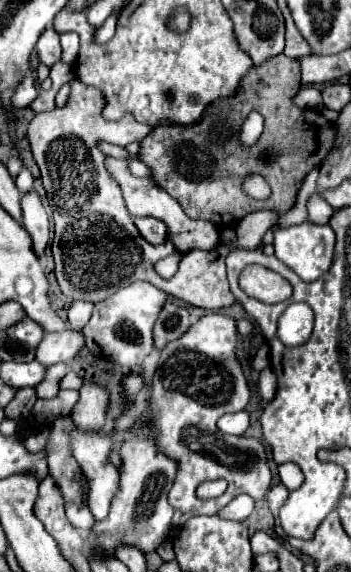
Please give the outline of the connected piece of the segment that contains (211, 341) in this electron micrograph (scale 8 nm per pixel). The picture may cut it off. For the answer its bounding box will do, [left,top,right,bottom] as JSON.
[147,313,271,531]

